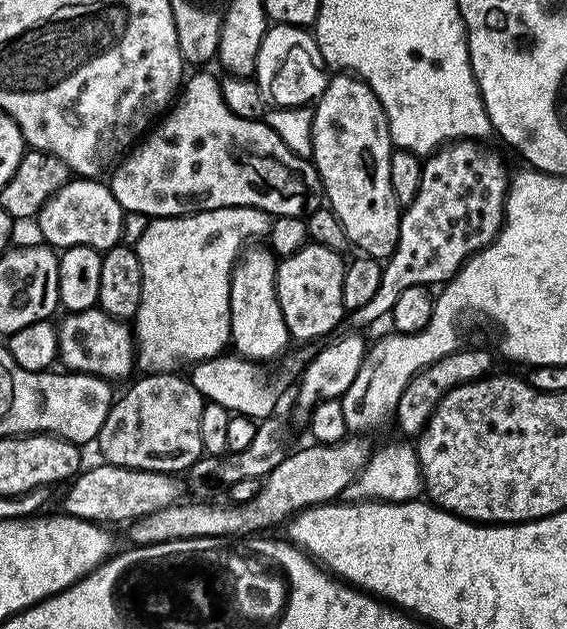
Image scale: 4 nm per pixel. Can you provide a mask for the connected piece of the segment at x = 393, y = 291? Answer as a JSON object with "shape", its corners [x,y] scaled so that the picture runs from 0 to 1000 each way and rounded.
{"shape":[[[848,223],[788,226],[744,256],[739,305],[732,305],[732,318],[725,318],[725,324],[713,329],[700,394],[691,407],[677,412],[668,464],[661,464],[661,471],[654,471],[647,483],[614,494],[612,512],[623,517],[617,520],[624,526],[644,528],[649,518],[661,517],[670,506],[684,507],[697,490],[697,477],[704,477],[704,469],[716,458],[764,458],[790,448],[829,407],[843,404],[875,382],[884,358],[891,355],[891,313],[898,304],[901,270],[891,266],[880,240],[855,231],[862,229]]]}

